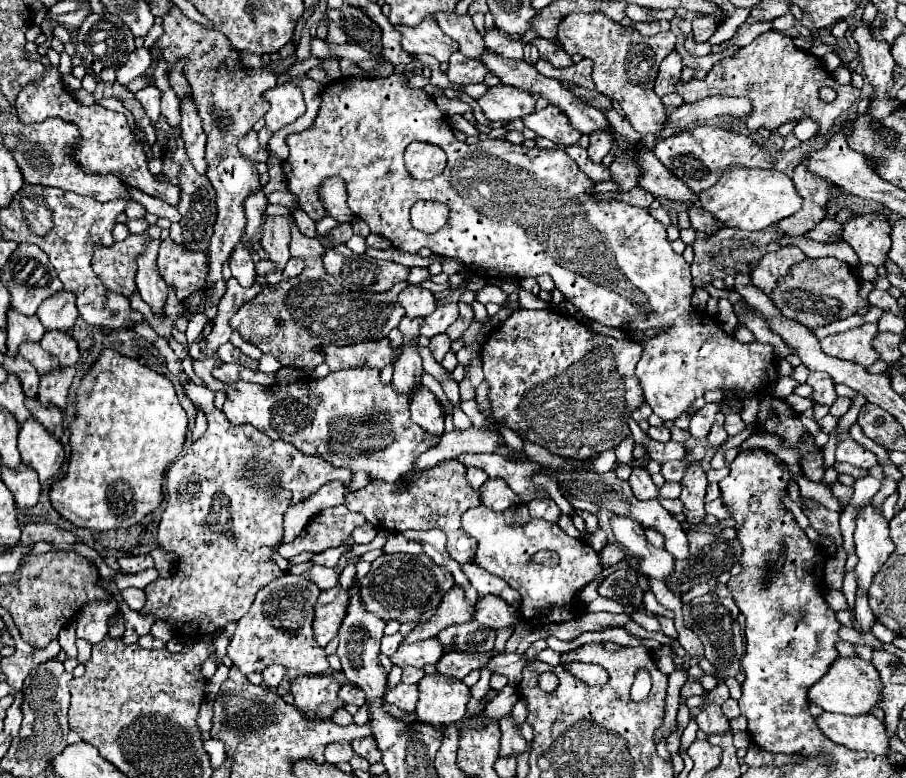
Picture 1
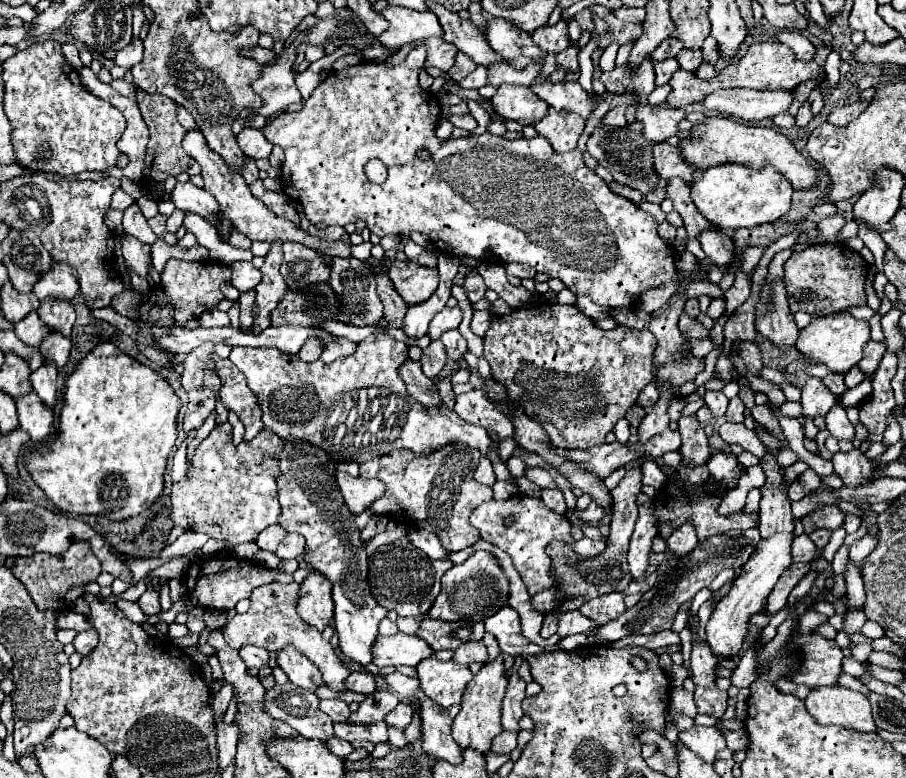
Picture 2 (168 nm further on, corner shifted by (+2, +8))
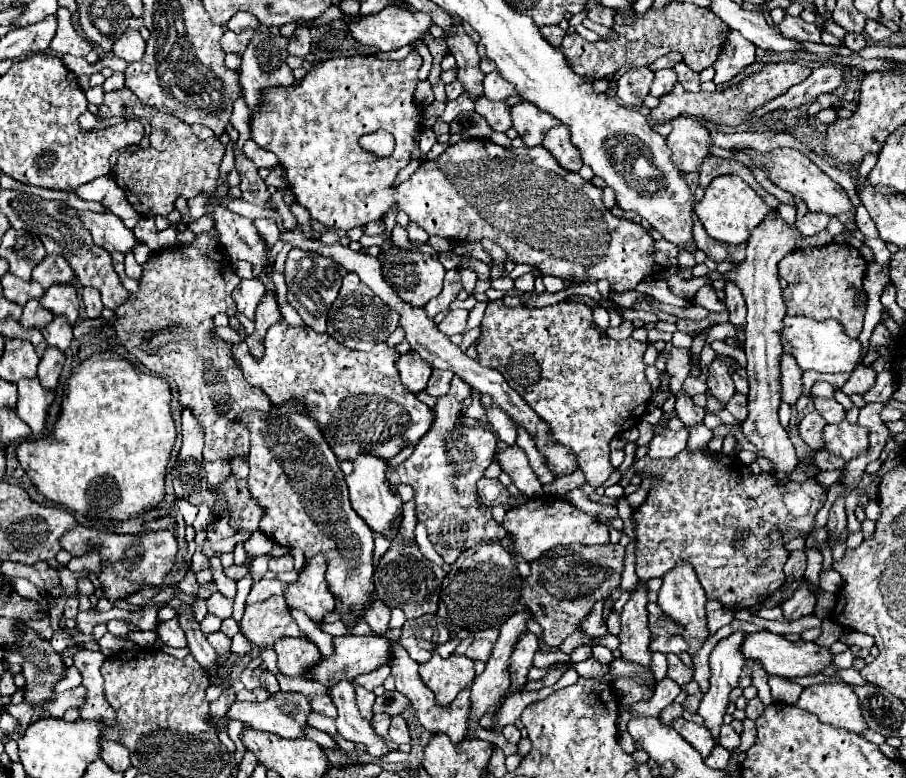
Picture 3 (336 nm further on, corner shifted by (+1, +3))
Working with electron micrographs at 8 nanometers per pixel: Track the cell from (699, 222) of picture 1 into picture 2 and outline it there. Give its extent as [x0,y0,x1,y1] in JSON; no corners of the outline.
[699,228,733,268]

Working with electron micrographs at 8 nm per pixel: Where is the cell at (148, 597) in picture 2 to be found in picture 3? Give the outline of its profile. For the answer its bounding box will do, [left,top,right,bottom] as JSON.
[158,619,186,647]

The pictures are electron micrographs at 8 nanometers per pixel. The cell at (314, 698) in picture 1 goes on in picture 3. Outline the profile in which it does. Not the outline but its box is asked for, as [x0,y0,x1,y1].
[274,639,320,677]

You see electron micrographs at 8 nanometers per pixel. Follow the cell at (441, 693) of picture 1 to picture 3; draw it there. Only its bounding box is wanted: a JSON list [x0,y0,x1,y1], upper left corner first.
[420,653,474,705]

